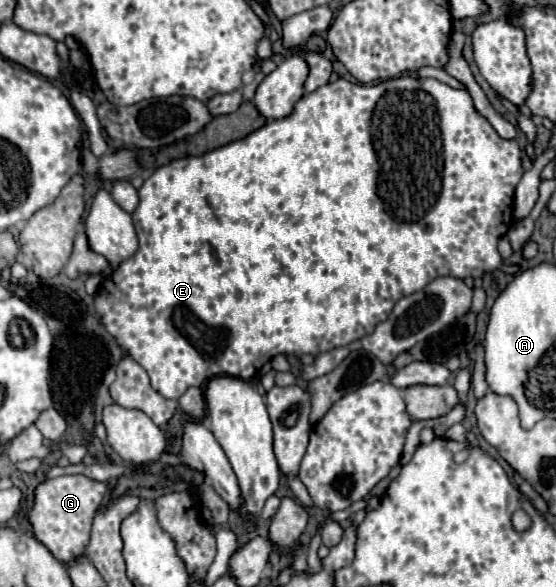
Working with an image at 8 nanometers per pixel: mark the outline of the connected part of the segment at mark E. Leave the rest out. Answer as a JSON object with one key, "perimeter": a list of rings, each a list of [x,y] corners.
{"perimeter":[[[337,79],[329,85],[323,85],[319,87],[317,91],[305,95],[299,99],[299,103],[295,105],[293,113],[283,117],[283,119],[275,119],[275,121],[269,121],[267,125],[263,125],[261,129],[253,131],[251,135],[239,139],[239,141],[233,141],[233,143],[227,143],[219,149],[213,149],[201,157],[183,157],[183,159],[175,159],[163,167],[159,167],[149,179],[145,179],[143,187],[139,189],[139,205],[137,209],[133,211],[133,223],[135,223],[135,231],[137,231],[137,237],[139,237],[139,249],[133,257],[129,257],[127,261],[123,261],[117,271],[107,277],[101,285],[101,289],[97,291],[95,295],[95,309],[101,317],[101,323],[105,325],[107,333],[117,341],[119,349],[125,351],[129,357],[133,357],[149,375],[151,379],[151,387],[155,391],[159,391],[163,397],[167,399],[179,399],[189,387],[205,387],[213,377],[217,375],[231,375],[231,377],[239,377],[239,379],[253,379],[257,375],[257,371],[267,363],[271,361],[273,357],[277,355],[287,355],[287,357],[301,357],[305,353],[311,353],[311,355],[319,355],[319,353],[325,353],[325,351],[331,351],[335,347],[345,347],[365,335],[371,335],[371,331],[383,321],[387,319],[387,315],[393,311],[395,303],[415,291],[421,291],[427,283],[431,283],[433,279],[441,277],[441,275],[451,275],[451,277],[457,277],[457,279],[465,279],[465,277],[481,277],[485,271],[493,271],[493,269],[499,269],[503,265],[503,259],[497,251],[497,241],[511,229],[513,225],[513,193],[515,193],[515,187],[523,175],[523,165],[521,165],[521,149],[517,145],[517,141],[507,141],[507,139],[501,139],[497,135],[497,131],[491,127],[491,123],[475,109],[473,105],[473,99],[471,95],[465,91],[465,89],[453,89],[437,79],[419,79],[421,85],[419,89],[415,91],[397,91],[397,79],[389,79],[389,81],[383,81],[383,83],[377,83],[377,85],[359,85],[359,83],[351,83],[351,81],[345,81],[345,79]]]}

